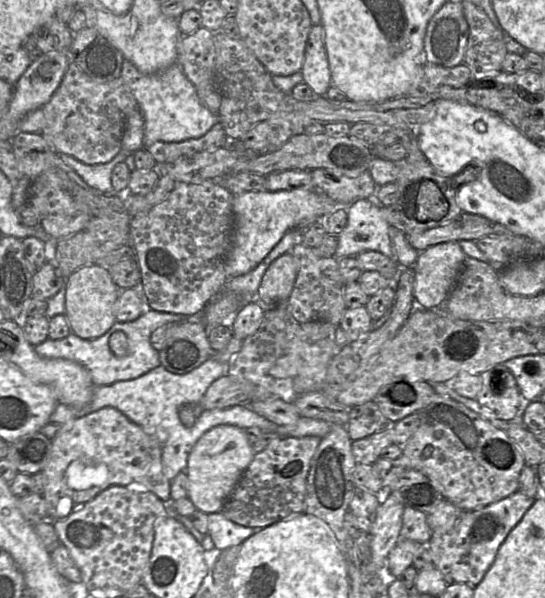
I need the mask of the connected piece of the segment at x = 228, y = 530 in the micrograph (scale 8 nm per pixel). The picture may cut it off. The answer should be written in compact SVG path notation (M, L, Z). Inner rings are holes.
M221 512L208 514L208 534L215 547L224 550L234 545L241 545L251 535L262 528L245 527L227 519Z

